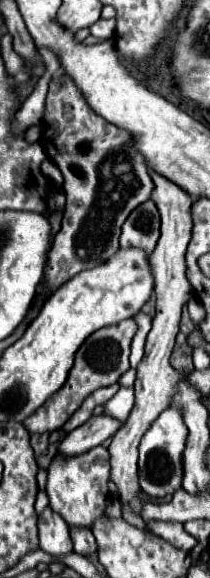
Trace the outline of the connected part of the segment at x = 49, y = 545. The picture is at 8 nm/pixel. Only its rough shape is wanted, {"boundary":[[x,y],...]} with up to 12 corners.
{"boundary":[[49,506],[39,516],[41,550],[73,552],[69,526]]}

